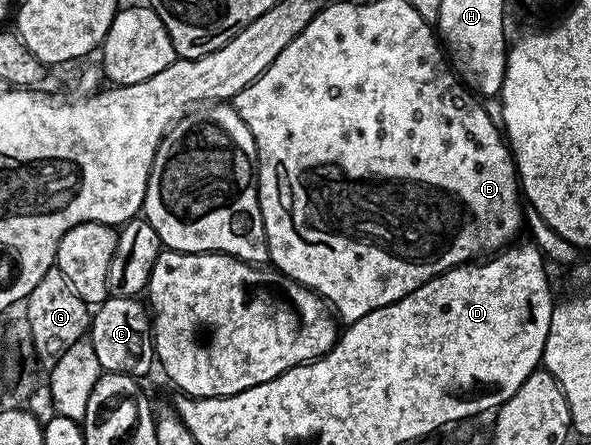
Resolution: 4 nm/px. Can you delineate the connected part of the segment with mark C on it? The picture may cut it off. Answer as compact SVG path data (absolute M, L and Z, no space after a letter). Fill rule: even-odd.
M140 297L106 298L92 311L87 337L104 373L126 374L141 380L155 366L153 319L148 305Z

